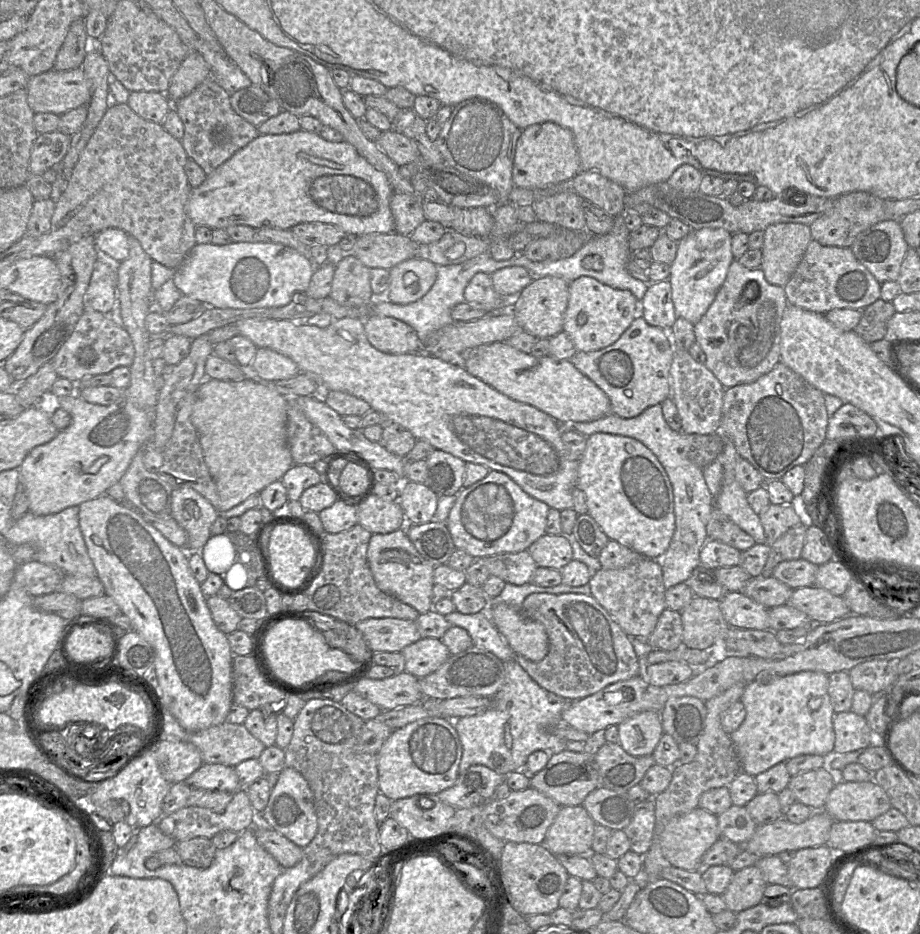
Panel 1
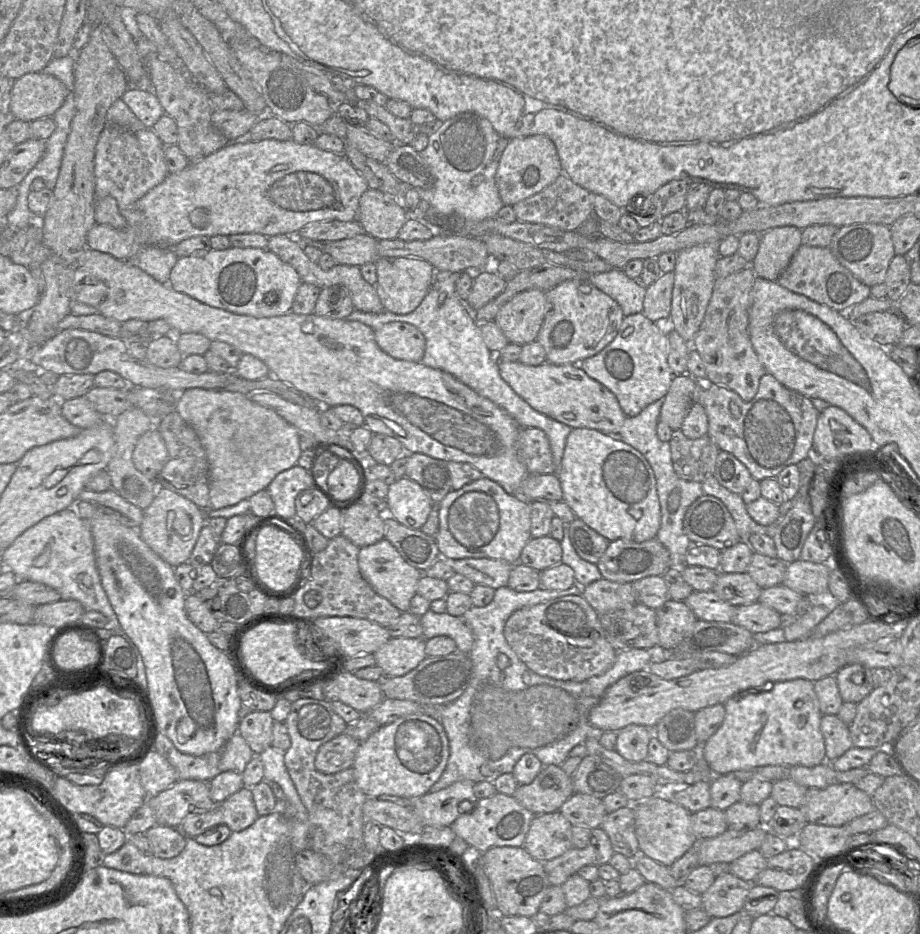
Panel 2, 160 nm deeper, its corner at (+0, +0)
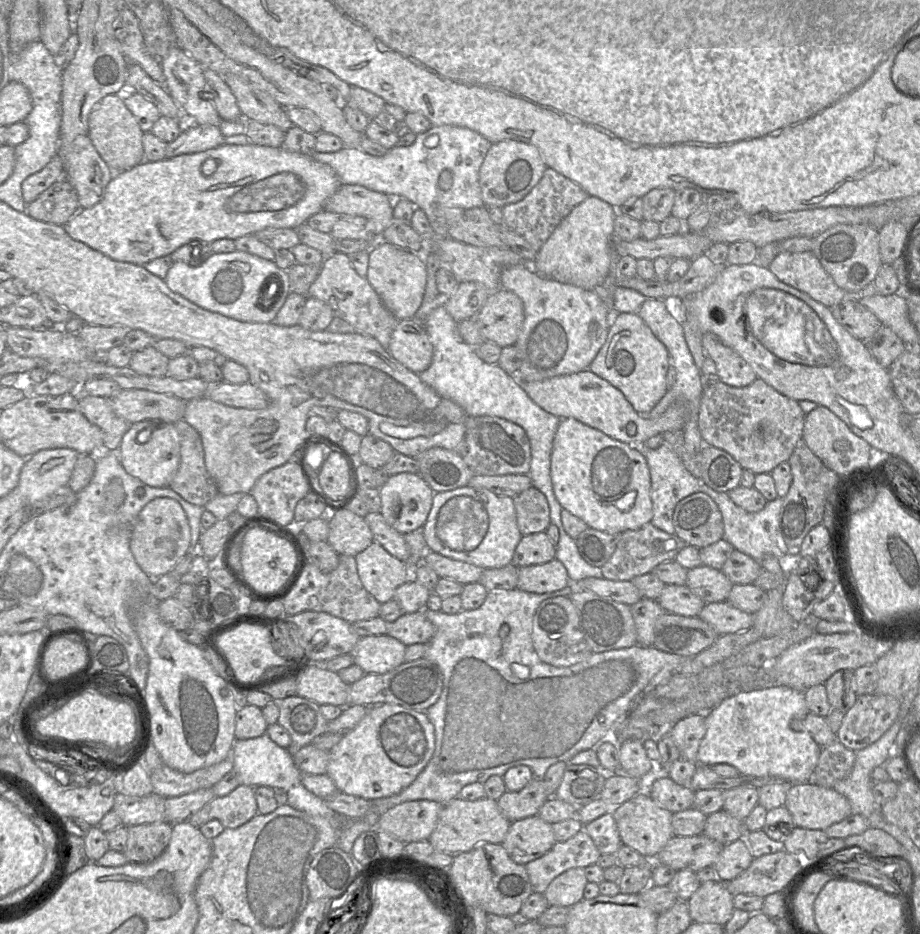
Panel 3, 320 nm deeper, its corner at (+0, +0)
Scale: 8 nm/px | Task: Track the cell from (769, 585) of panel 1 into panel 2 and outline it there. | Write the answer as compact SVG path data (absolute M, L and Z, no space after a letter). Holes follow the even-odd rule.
M719 571L712 591L722 600L734 605L751 605L758 602L762 588L748 573Z

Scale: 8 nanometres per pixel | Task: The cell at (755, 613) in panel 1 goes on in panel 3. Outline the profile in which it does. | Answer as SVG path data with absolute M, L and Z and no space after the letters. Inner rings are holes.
M666 584L656 601L666 612L686 617L698 617L705 606L686 585Z

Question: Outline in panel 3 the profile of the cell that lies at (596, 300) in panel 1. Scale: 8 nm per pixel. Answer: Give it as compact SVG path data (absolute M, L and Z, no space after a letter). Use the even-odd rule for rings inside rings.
M526 263L505 268L500 285L518 295L524 305L525 319L514 344L521 359L519 381L540 381L589 368L608 337L614 315L596 290L544 277Z

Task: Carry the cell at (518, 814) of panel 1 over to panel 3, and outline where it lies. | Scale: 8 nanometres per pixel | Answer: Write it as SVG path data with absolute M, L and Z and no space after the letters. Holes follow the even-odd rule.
M457 797L443 806L428 841L436 851L456 856L469 852L479 844L502 844L510 824L511 822L499 810L497 801L489 798L466 801Z

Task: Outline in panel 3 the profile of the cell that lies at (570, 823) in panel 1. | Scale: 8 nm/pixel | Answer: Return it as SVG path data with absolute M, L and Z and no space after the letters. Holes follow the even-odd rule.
M535 815L511 822L501 845L515 863L525 865L543 856L555 842L552 825Z

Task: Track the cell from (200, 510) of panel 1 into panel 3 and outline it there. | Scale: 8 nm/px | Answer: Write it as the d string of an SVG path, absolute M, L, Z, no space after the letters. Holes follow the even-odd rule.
M158 497L139 513L130 539L130 550L139 567L151 578L157 578L169 573L182 559L190 542L190 525L180 503L172 498Z

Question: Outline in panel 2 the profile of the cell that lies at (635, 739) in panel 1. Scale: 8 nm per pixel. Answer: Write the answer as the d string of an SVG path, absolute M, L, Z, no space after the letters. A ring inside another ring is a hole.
M629 725L617 732L616 751L630 762L644 761L653 729L642 725Z

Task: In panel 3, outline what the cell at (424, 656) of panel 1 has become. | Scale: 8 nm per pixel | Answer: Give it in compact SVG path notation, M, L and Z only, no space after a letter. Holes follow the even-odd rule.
M389 635L360 637L349 653L365 674L384 674L405 662L406 645Z

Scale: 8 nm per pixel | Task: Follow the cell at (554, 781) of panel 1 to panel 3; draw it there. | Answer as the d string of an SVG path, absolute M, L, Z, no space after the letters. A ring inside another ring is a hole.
M534 778L520 791L506 791L497 804L503 816L513 822L537 815L549 797L542 780Z

